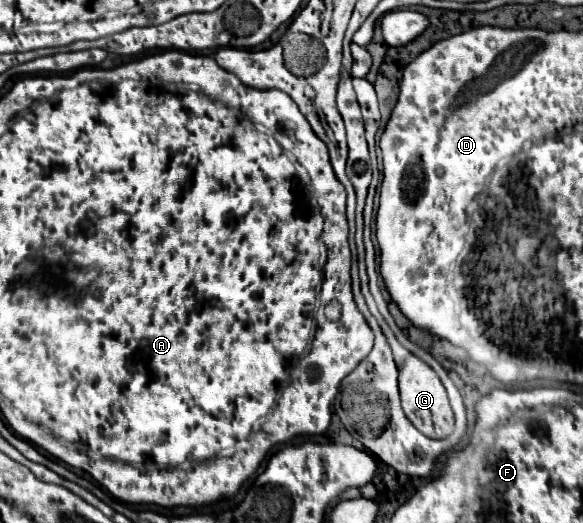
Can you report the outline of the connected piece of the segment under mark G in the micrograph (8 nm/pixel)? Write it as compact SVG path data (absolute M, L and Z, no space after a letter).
M364 286L364 296L366 296L366 304L370 308L370 312L378 318L378 324L394 352L394 360L396 360L396 366L398 366L398 372L400 372L400 398L402 398L402 408L406 412L406 416L410 418L410 422L428 438L436 438L436 440L442 440L446 436L450 436L454 432L454 412L448 404L448 396L446 396L446 390L440 382L440 378L436 376L436 372L426 364L422 362L420 358L416 358L414 354L410 354L392 334L392 330L388 328L388 324L384 322L384 318L380 314L376 314L376 304L368 292L368 288Z

